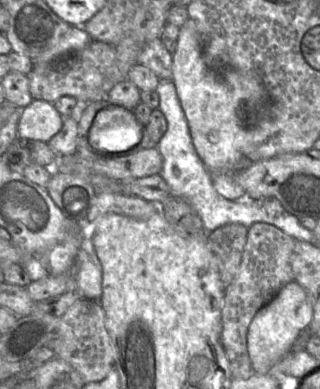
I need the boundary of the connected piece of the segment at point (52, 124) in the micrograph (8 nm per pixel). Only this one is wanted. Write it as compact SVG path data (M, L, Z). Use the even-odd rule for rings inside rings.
M34 100L21 109L17 136L20 139L48 142L62 127L63 120L53 103Z

